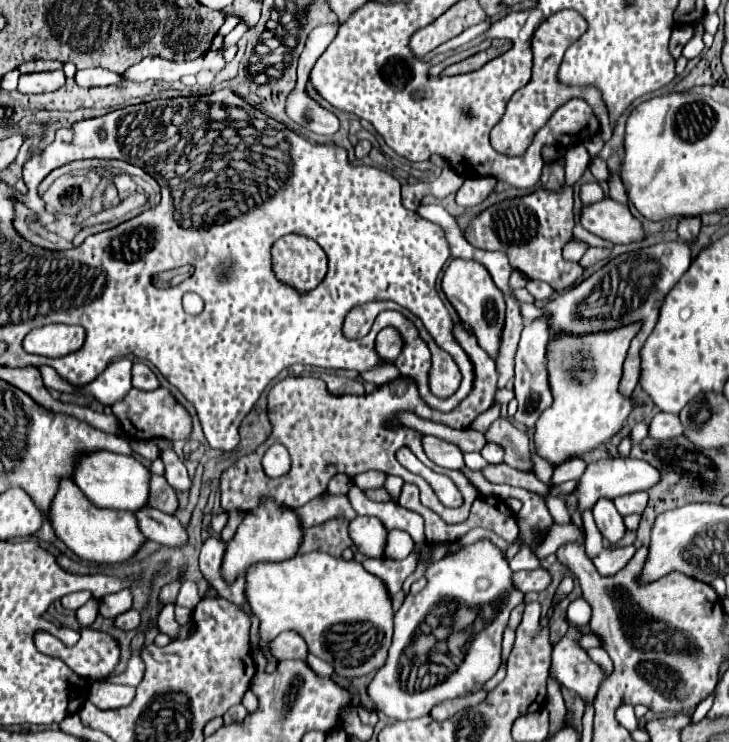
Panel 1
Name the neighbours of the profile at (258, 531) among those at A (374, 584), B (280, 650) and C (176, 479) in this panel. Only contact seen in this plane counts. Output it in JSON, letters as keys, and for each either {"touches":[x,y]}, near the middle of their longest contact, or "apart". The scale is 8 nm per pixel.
{"A":{"touches":[268,561]},"B":"apart","C":"apart"}

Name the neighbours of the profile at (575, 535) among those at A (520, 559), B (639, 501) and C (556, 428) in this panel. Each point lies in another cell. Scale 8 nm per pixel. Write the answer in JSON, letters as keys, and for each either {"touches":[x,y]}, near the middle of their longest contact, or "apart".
{"A":{"touches":[537,556]},"B":"apart","C":"apart"}

